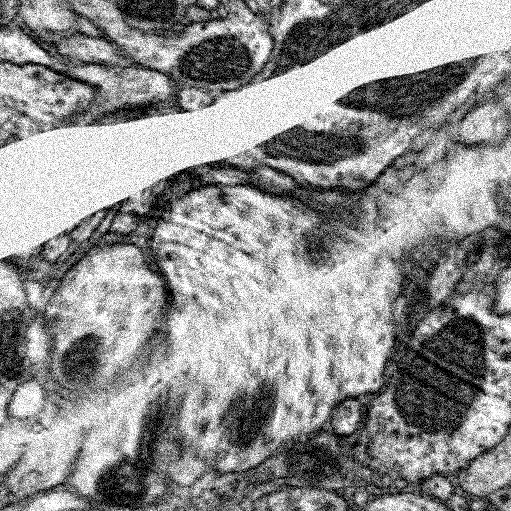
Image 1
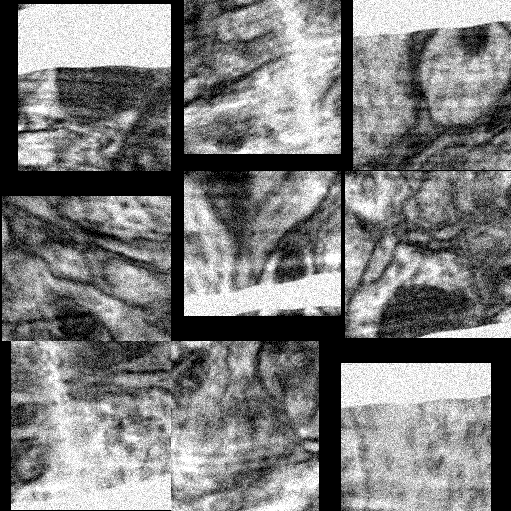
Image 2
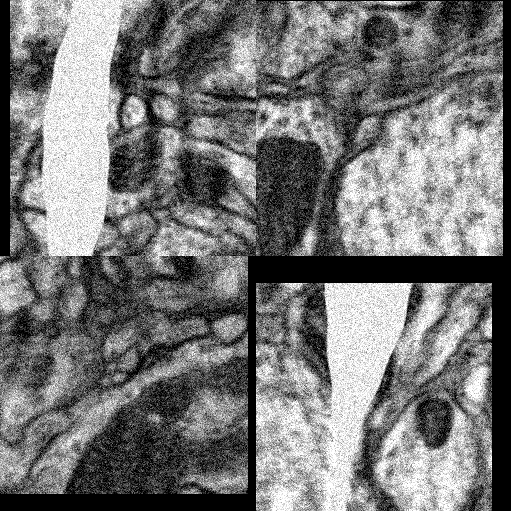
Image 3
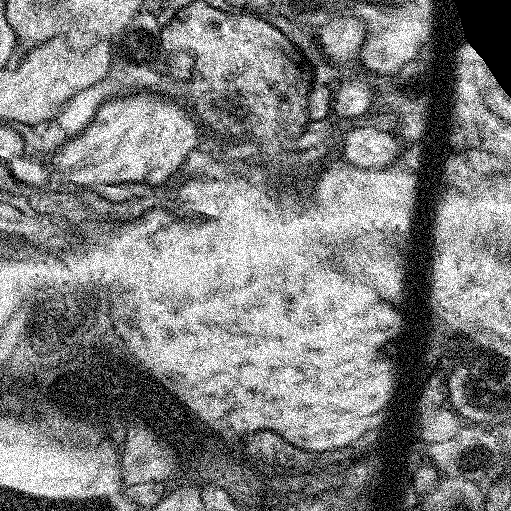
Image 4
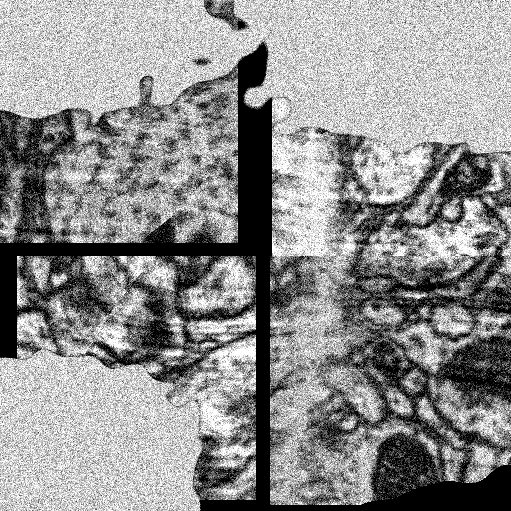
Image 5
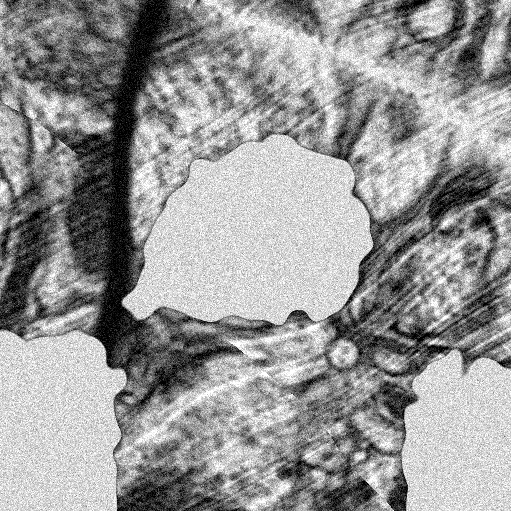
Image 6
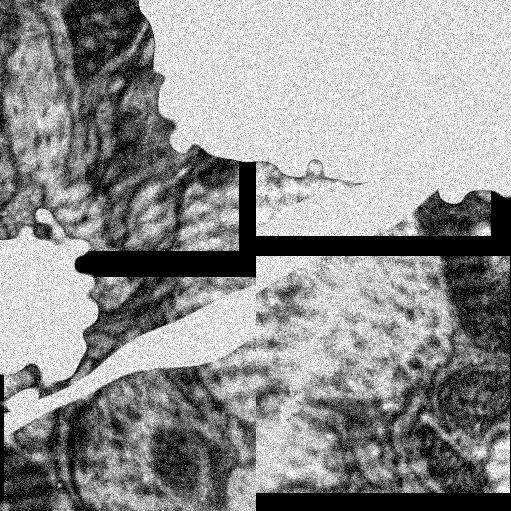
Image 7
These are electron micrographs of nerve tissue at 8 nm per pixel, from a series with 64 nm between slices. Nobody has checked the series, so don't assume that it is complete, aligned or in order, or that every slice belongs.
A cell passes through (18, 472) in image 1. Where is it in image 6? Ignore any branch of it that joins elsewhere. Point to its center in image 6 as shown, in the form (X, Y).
(369, 41)

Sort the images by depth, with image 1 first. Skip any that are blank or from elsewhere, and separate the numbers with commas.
1, 3, 2, 6, 5, 4, 7

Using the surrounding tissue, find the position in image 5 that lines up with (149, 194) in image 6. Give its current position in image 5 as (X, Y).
(85, 203)

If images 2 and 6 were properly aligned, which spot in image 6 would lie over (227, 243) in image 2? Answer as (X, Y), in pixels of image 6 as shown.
(336, 94)

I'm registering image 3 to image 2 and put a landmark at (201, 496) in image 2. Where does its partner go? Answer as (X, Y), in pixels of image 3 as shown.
(26, 424)

